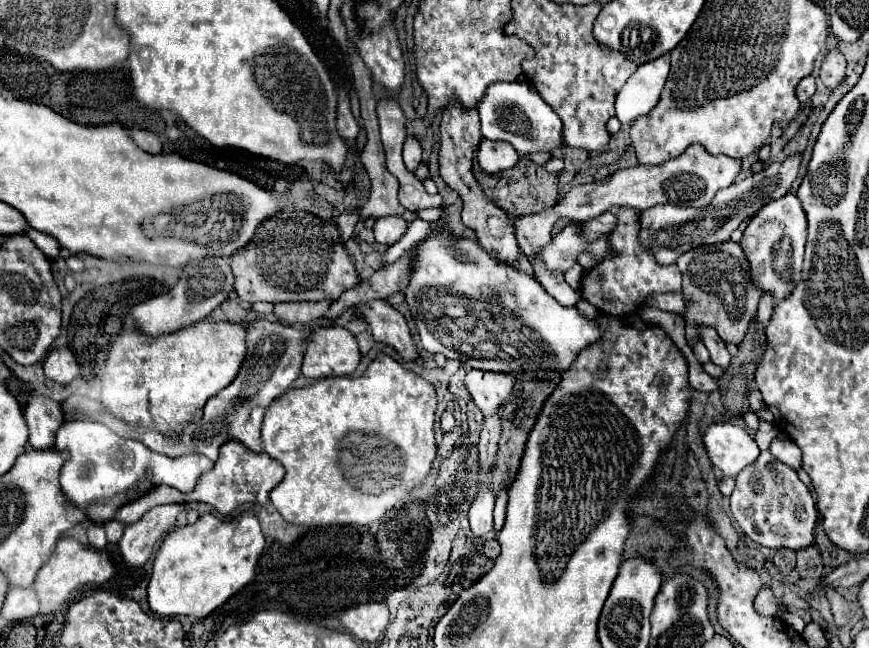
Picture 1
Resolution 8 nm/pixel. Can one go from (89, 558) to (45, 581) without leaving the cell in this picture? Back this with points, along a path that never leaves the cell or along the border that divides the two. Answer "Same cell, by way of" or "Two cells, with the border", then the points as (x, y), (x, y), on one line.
Same cell, by way of (67, 569)

